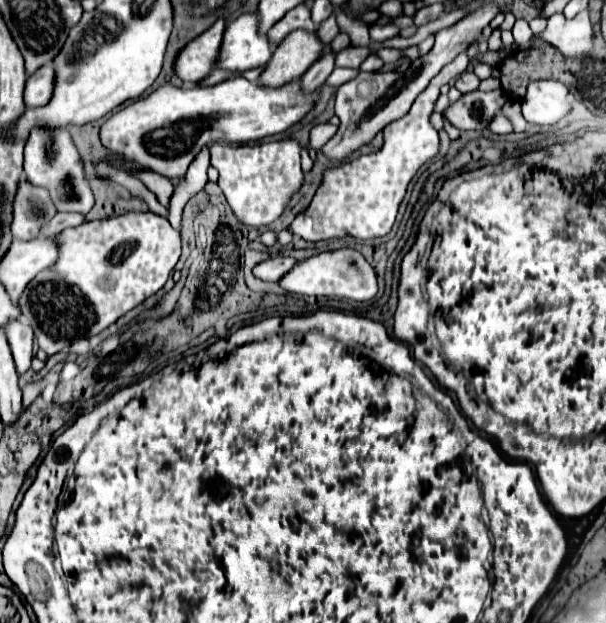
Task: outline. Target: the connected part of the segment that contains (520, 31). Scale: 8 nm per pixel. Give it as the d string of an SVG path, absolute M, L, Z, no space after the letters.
M519 18L519 20L515 22L515 26L513 26L511 32L513 32L513 38L515 38L517 44L525 44L525 42L529 42L531 36L533 36L527 20L523 20L523 18Z

